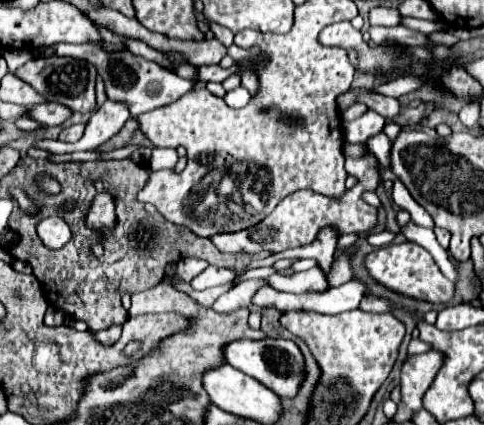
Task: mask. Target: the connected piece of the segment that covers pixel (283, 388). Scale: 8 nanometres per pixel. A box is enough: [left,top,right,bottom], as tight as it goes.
[224,339,302,397]

